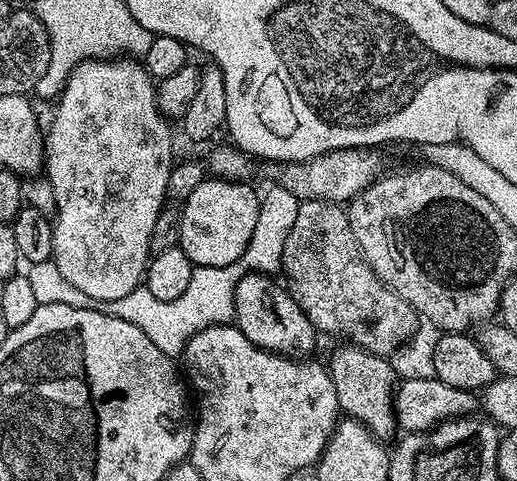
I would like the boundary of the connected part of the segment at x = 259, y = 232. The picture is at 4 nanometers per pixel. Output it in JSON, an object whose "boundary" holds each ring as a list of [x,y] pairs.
{"boundary":[[[273,184],[268,191],[263,191],[260,199],[260,219],[254,228],[254,236],[250,236],[250,244],[246,252],[234,264],[226,264],[222,268],[213,266],[197,266],[193,269],[190,276],[190,285],[186,287],[186,292],[182,296],[176,297],[175,300],[158,300],[158,296],[150,293],[150,288],[143,284],[136,286],[134,292],[129,292],[122,296],[120,300],[114,300],[107,303],[107,313],[113,314],[115,318],[127,320],[129,324],[134,324],[134,328],[142,328],[146,332],[146,337],[157,346],[162,348],[162,352],[173,356],[183,355],[186,344],[198,332],[202,332],[211,326],[223,326],[231,323],[236,317],[236,286],[248,274],[253,272],[272,272],[268,270],[279,271],[281,269],[280,261],[282,260],[282,248],[286,248],[286,236],[290,236],[290,228],[294,228],[294,220],[298,216],[298,208],[301,199],[294,196],[286,187]]]}

